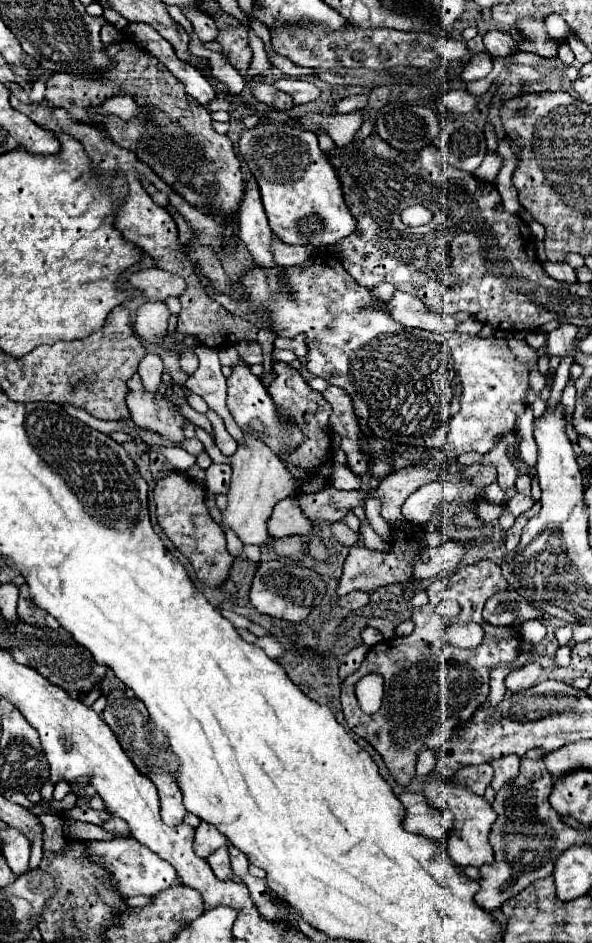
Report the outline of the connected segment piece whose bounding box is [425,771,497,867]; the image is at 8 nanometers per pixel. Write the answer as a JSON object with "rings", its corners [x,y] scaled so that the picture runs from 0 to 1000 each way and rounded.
{"rings":[[[735,818],[721,824],[718,845],[731,856],[765,862],[765,879],[762,879],[762,885],[755,888],[755,905],[772,917],[816,919],[816,917],[833,915],[833,900],[826,898],[826,881],[829,881],[829,875],[836,873],[840,864],[816,845],[796,841],[792,837],[785,837],[779,832],[769,832],[765,828],[745,826],[745,822]]]}

